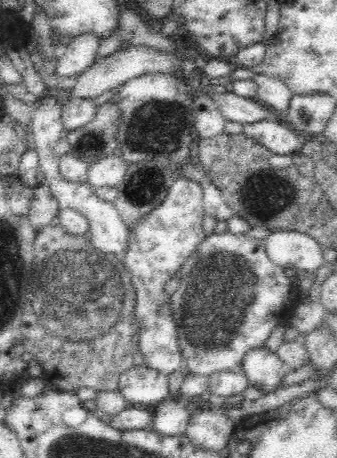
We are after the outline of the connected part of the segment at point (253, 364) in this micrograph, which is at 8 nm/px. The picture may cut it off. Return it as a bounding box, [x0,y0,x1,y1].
[242,345,287,394]

